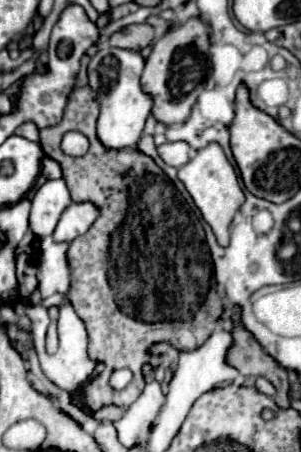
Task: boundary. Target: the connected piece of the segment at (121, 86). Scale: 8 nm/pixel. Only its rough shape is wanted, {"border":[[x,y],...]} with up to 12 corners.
{"border":[[101,47],[89,85],[101,101],[97,137],[135,147],[151,99],[139,53]]}

